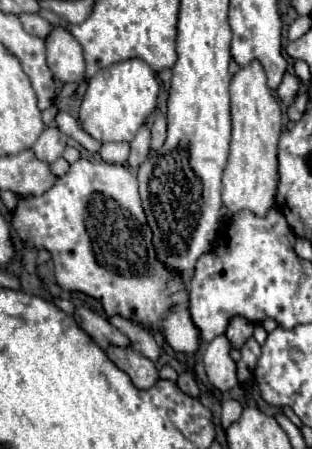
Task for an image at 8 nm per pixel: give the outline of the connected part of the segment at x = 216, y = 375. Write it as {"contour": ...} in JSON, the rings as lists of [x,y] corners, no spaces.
{"contour":[[[221,336],[221,338],[215,338],[205,348],[205,356],[203,356],[209,384],[221,392],[227,392],[239,384],[237,382],[237,366],[231,360],[229,350],[231,350],[229,340],[225,336]]]}

